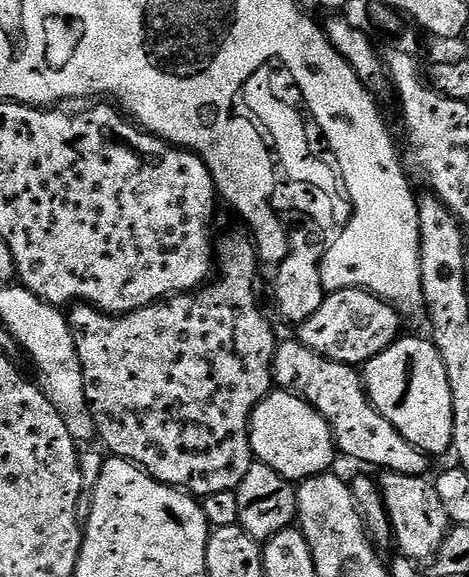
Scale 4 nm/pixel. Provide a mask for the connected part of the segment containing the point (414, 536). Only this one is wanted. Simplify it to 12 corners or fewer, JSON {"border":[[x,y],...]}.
{"border":[[380,476],[398,552],[432,560],[451,530],[428,478]]}

